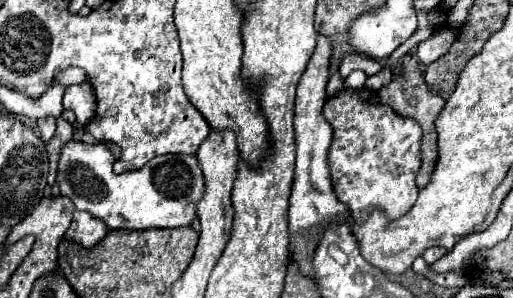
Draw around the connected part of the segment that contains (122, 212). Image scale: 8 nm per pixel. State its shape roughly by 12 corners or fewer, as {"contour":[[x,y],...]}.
{"contour":[[68,141],[56,183],[110,229],[190,227],[196,155],[116,175],[106,143]]}

